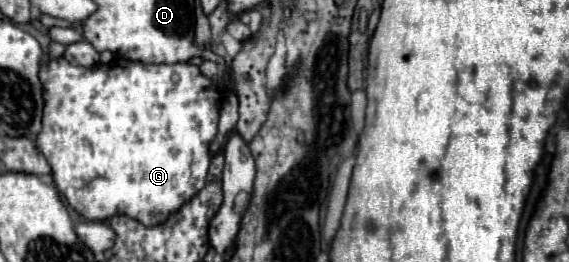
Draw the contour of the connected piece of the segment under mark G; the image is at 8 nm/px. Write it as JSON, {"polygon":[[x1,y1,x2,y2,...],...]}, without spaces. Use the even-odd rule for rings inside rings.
{"polygon":[[59,57,39,69,43,85,43,127,35,139,45,155,57,191,89,221,107,221,113,215,133,217,147,227,163,223,205,187,209,145,217,135,221,93,219,87,189,63,155,65,117,59,109,65,85,69]]}

